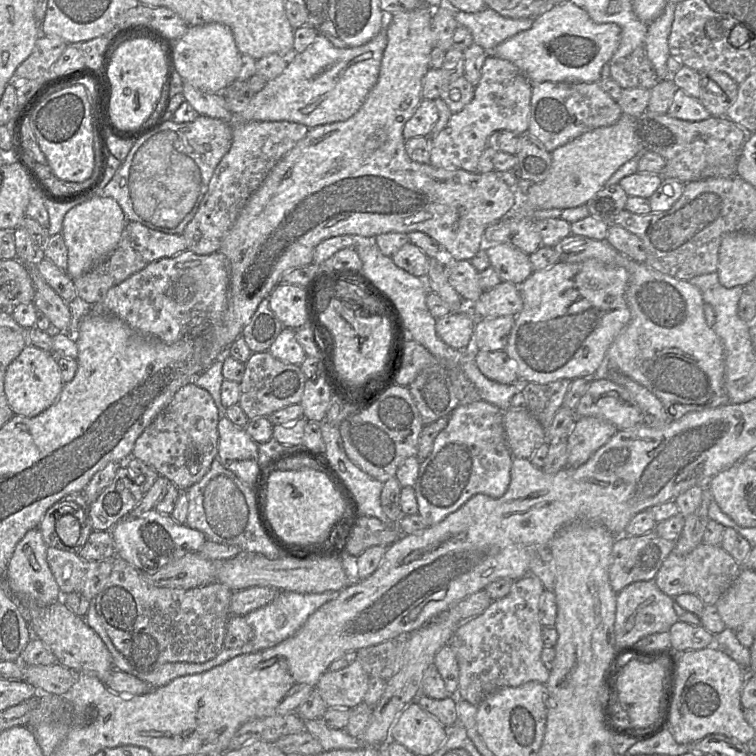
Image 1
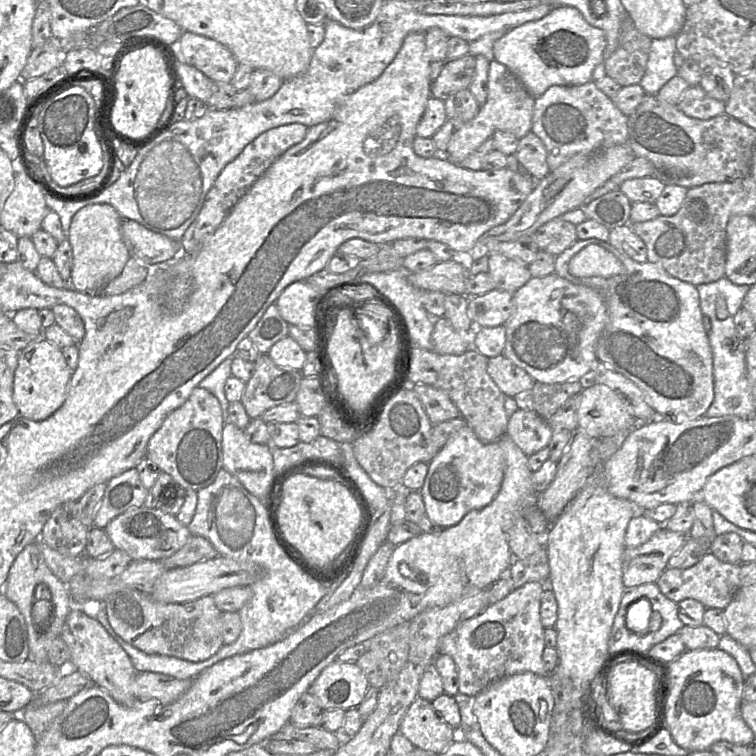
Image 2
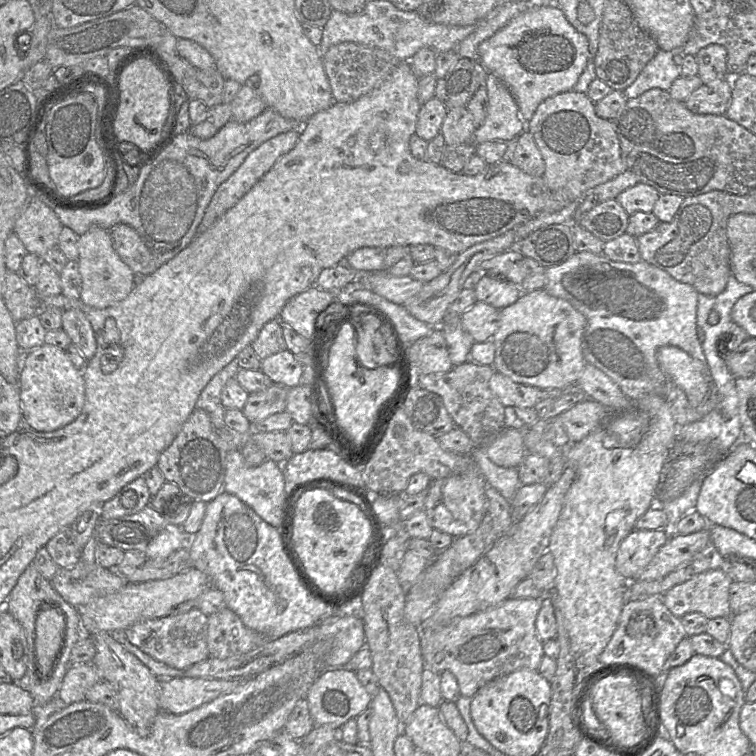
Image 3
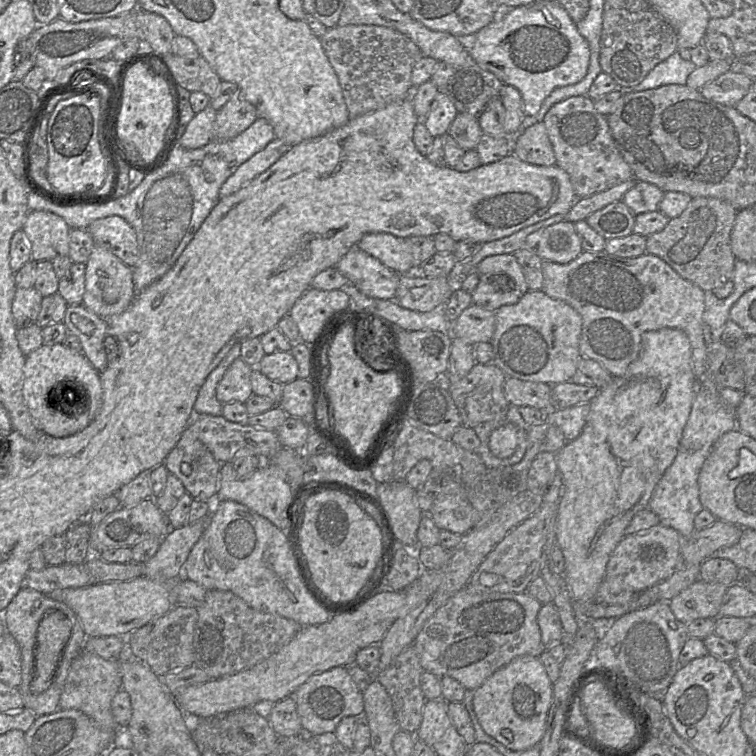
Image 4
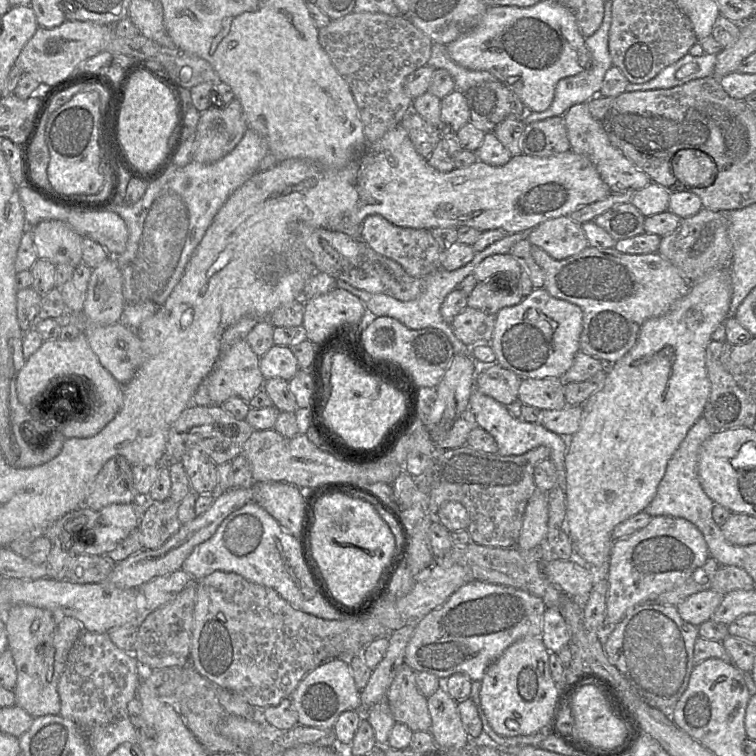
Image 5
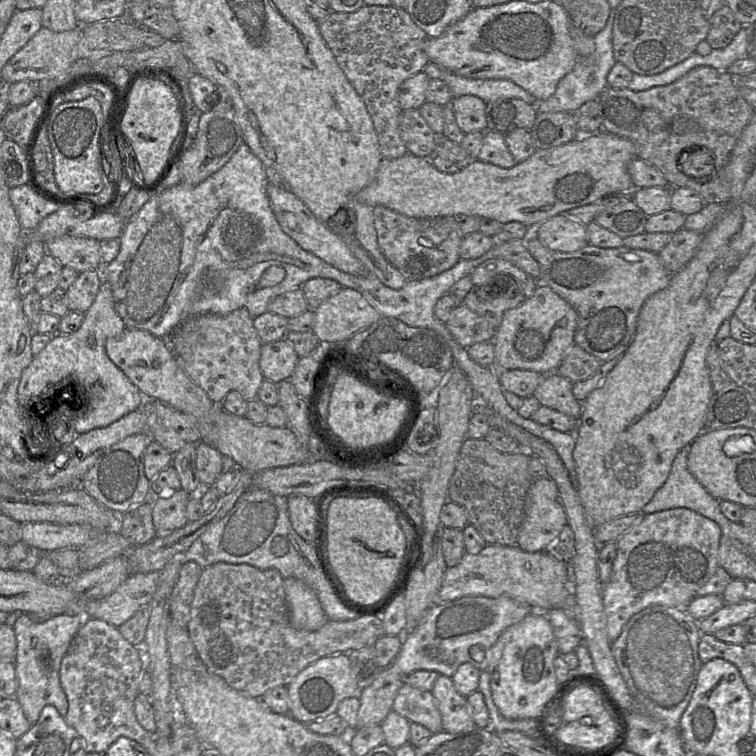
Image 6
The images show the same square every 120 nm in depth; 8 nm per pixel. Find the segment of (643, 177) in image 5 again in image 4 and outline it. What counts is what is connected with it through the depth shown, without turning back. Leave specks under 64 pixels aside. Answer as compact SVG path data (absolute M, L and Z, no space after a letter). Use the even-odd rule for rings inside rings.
M588 95L570 97L554 104L543 119L556 157L556 165L570 176L578 199L608 190L634 178L612 137L607 116L598 113Z

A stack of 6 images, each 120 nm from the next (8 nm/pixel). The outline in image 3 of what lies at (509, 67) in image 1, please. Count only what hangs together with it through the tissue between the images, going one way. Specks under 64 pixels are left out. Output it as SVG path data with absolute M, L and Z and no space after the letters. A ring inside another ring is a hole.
M489 73L486 81L489 97L488 114L482 125L476 128L473 143L480 144L493 139L512 140L525 130L518 104L508 86L496 75Z

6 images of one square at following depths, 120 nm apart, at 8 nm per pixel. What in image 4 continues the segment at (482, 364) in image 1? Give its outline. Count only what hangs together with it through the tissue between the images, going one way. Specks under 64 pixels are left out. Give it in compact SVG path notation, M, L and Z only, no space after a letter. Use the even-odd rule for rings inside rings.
M507 377L504 395L508 402L516 407L529 406L542 411L551 409L552 386L545 383L522 381Z

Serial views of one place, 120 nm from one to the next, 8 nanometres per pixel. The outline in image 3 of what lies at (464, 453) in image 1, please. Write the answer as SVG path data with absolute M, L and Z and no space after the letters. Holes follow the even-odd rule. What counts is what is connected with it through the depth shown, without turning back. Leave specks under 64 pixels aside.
M472 464L464 474L432 480L424 504L424 511L432 528L454 538L476 530L487 511L486 486L486 479L476 464Z

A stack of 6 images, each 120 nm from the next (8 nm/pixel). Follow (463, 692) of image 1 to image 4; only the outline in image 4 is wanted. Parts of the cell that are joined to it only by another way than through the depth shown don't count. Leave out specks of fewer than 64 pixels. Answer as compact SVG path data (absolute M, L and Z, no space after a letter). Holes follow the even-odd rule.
M462 588L426 621L413 646L424 671L437 677L449 676L465 689L478 688L497 669L521 655L539 657L546 648L541 641L537 614L542 604L527 593L470 593Z

